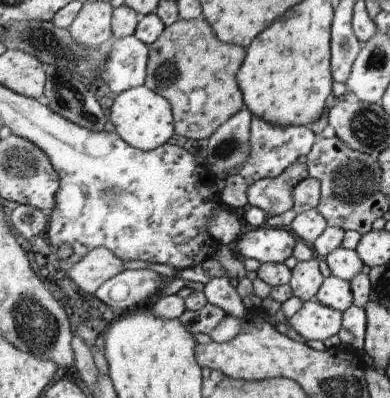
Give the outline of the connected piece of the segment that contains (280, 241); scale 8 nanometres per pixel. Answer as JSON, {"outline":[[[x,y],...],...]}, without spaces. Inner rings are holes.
{"outline":[[[264,225],[246,227],[233,249],[241,259],[252,257],[261,263],[282,263],[293,255],[295,245],[296,239],[286,229]]]}

